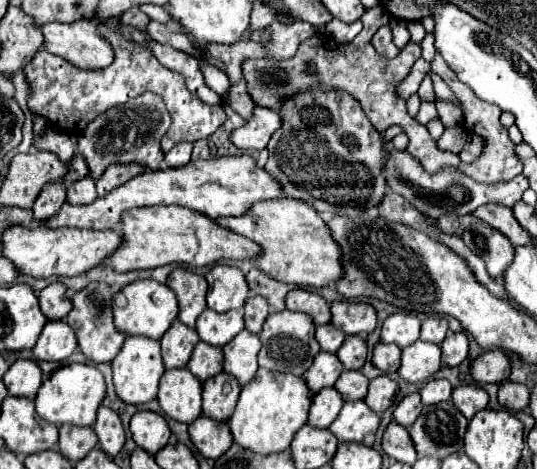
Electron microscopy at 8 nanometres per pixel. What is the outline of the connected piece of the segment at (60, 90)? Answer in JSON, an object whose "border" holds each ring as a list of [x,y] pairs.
{"border":[[[101,26],[99,30],[115,50],[115,60],[111,66],[99,70],[81,70],[59,56],[39,50],[37,56],[23,68],[27,80],[33,86],[33,96],[29,100],[29,110],[33,114],[47,118],[51,124],[55,124],[67,134],[79,136],[87,128],[87,124],[91,124],[97,116],[105,114],[109,108],[125,104],[129,98],[149,90],[159,94],[165,100],[167,110],[171,112],[172,124],[161,140],[163,152],[169,152],[179,142],[193,144],[197,140],[209,138],[227,120],[223,106],[209,106],[201,102],[195,94],[187,90],[185,80],[181,80],[181,74],[159,64],[159,60],[153,56],[153,52],[149,52],[149,48],[129,44],[127,40],[121,40],[121,36],[113,36],[113,32],[105,32],[105,28]]]}

